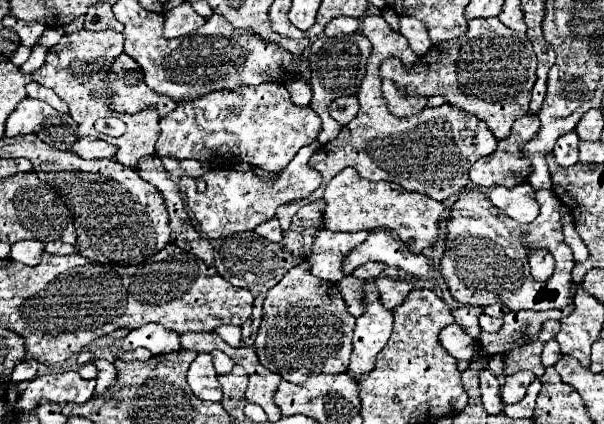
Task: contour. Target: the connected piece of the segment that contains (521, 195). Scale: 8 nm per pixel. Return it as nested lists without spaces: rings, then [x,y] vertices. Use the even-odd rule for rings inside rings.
[[[525,182],[515,188],[495,186],[489,194],[491,204],[505,212],[509,218],[517,222],[533,222],[539,214],[539,204],[533,200],[533,188]]]

